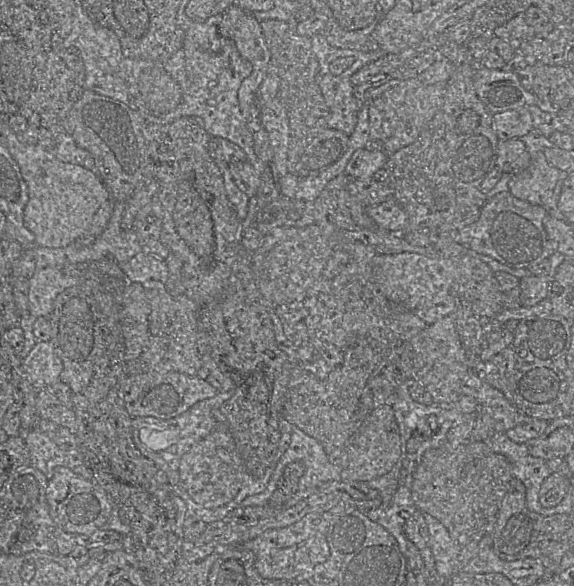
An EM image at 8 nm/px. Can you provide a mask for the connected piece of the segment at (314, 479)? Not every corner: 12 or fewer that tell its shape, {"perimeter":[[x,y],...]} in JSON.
{"perimeter":[[295,425],[273,477],[305,465],[301,487],[319,492],[341,480],[321,443]]}

